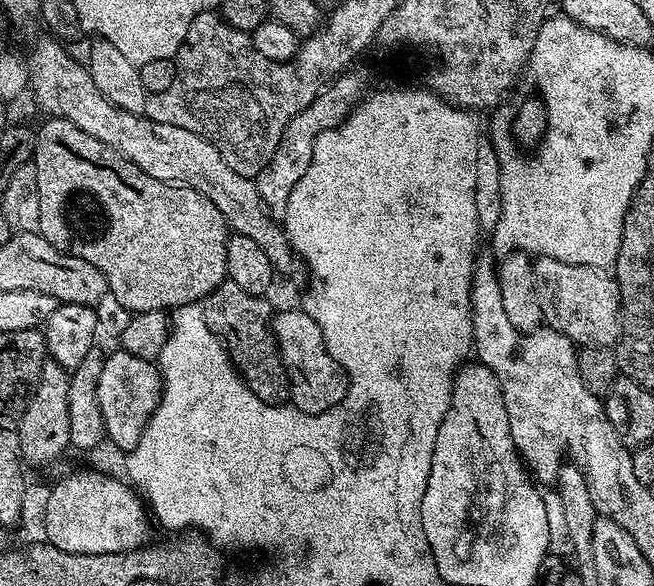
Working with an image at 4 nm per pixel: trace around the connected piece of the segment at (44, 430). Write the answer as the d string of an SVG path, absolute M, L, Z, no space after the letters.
M45 359L42 366L42 374L35 388L32 389L32 397L28 399L26 414L22 414L18 425L20 432L20 444L18 440L18 452L23 463L28 464L52 464L64 451L69 451L72 439L70 438L70 372L69 369L58 366L58 362Z

